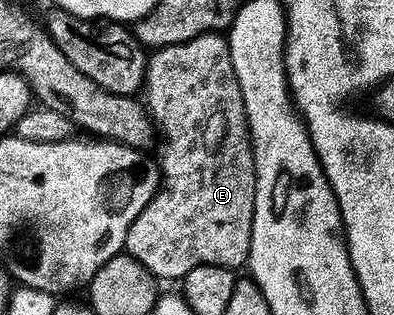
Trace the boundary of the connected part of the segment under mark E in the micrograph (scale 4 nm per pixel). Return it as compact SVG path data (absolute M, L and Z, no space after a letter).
M207 32L187 42L181 42L180 45L156 48L148 56L147 71L143 86L144 93L145 97L143 96L143 99L146 109L152 117L158 132L161 134L161 143L163 139L163 149L161 151L161 157L159 156L159 167L163 182L156 192L156 196L151 199L149 205L142 210L133 225L129 227L129 233L126 234L126 245L124 247L126 254L135 258L147 268L150 274L161 281L164 281L164 279L182 280L185 273L189 273L191 269L196 268L199 264L217 264L222 267L239 269L239 266L242 264L244 266L248 262L251 253L256 173L243 97L241 95L238 77L235 75L235 69L233 69L228 38L216 32Z

